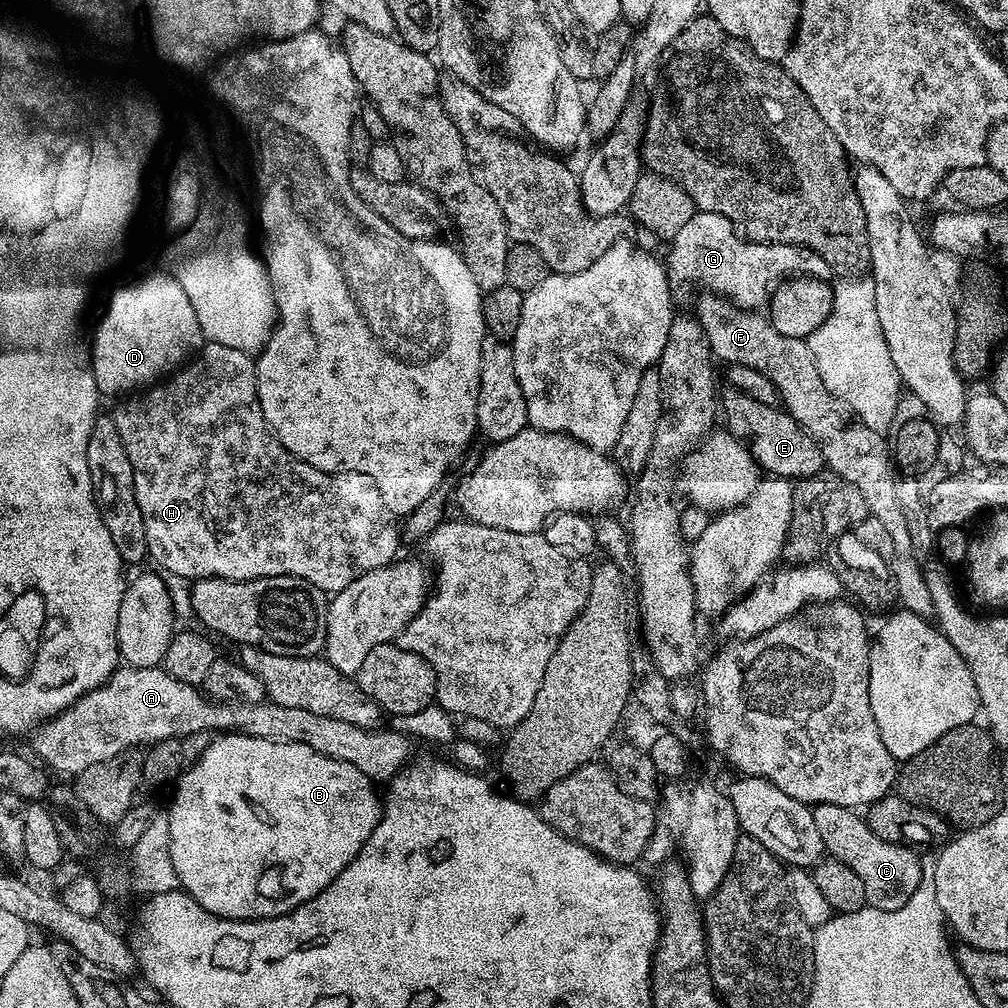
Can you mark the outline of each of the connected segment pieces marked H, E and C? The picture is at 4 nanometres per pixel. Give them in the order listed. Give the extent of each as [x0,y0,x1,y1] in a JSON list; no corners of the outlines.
[[111,343,402,594],[718,387,825,482],[812,804,922,910]]

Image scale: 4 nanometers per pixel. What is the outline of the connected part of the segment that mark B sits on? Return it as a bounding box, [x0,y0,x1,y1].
[166,734,382,920]

